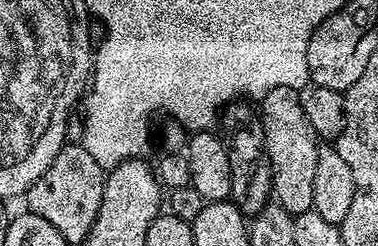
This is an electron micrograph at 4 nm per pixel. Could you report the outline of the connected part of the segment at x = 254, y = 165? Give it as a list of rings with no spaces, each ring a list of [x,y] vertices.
[[[233,101],[224,108],[218,127],[229,149],[231,202],[245,217],[253,217],[273,198],[272,166],[270,157],[264,151],[264,126],[257,108],[248,101]]]

